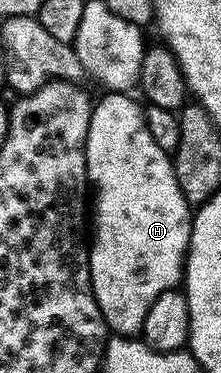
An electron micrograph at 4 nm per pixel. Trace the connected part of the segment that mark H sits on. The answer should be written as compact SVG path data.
M109 91L104 95L108 96L104 96L101 100L97 99L95 101L92 109L92 117L90 118L90 130L86 138L88 178L94 185L94 192L96 188L96 237L91 237L90 240L88 265L90 266L90 278L92 279L94 298L102 310L104 320L108 323L109 329L113 333L132 338L143 329L144 323L146 322L146 314L150 310L150 306L154 306L158 294L171 292L181 283L185 272L186 257L188 255L188 243L192 237L192 218L194 212L188 203L188 199L184 197L184 191L180 188L180 183L176 177L176 165L173 157L169 153L164 152L162 146L158 146L158 142L154 140L154 134L148 129L148 117L145 109L143 107L140 109L131 100L131 95L113 91Z

